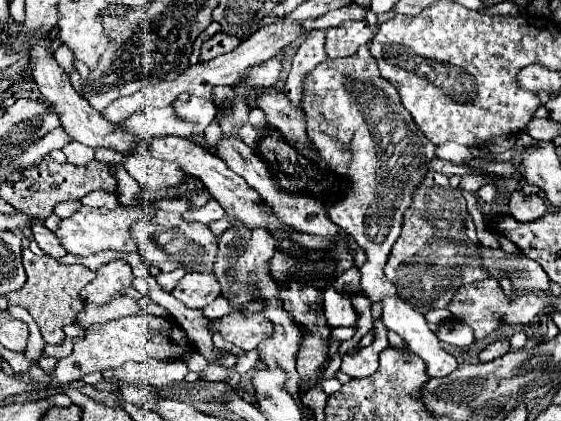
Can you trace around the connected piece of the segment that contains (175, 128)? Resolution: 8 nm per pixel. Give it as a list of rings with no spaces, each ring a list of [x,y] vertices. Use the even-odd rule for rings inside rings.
[[[171,107],[163,109],[145,109],[143,113],[137,113],[129,117],[127,121],[119,123],[121,127],[141,135],[141,137],[157,137],[157,135],[177,135],[177,137],[189,137],[191,141],[201,141],[201,145],[209,147],[203,133],[193,133],[193,125],[187,121],[181,121],[173,115]]]

